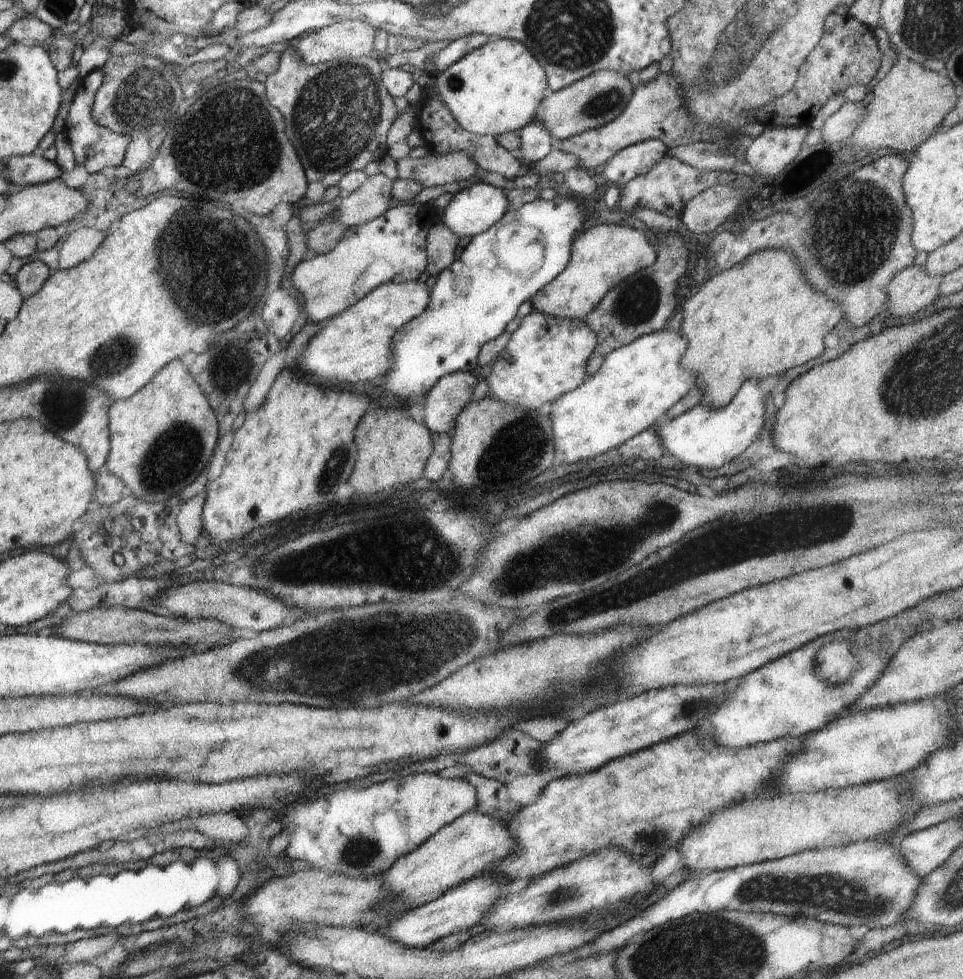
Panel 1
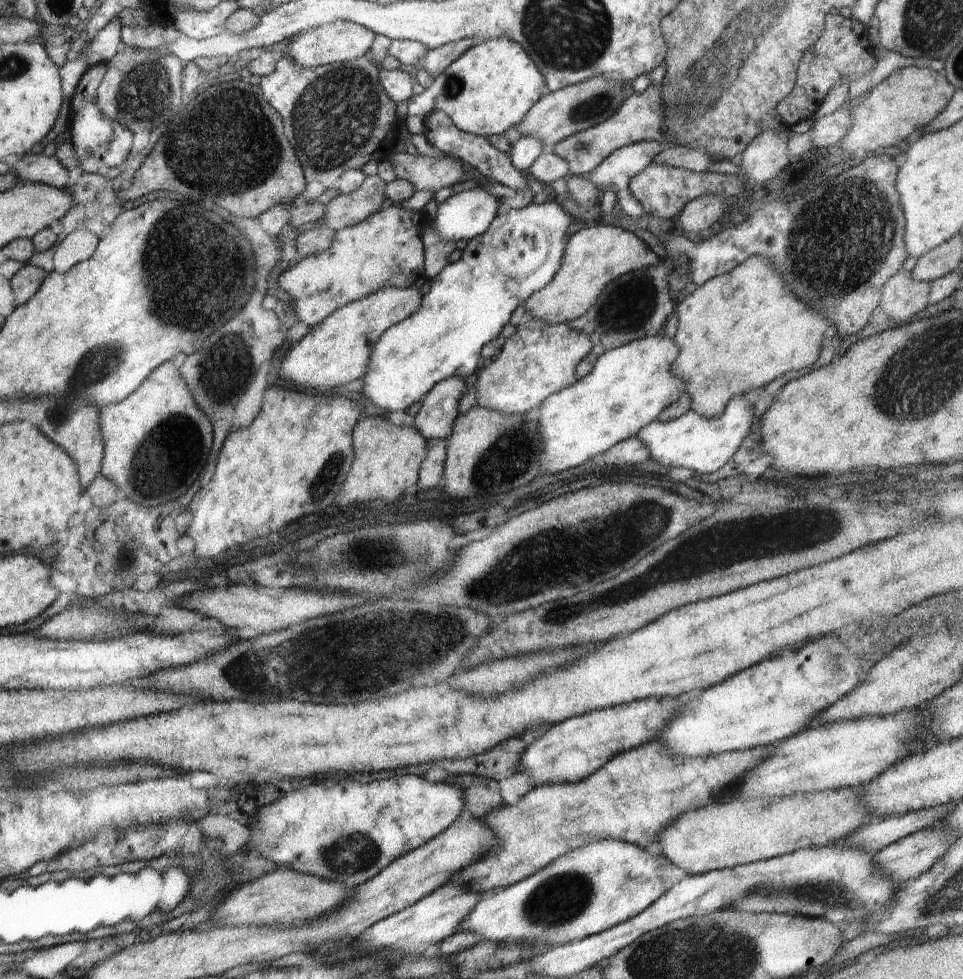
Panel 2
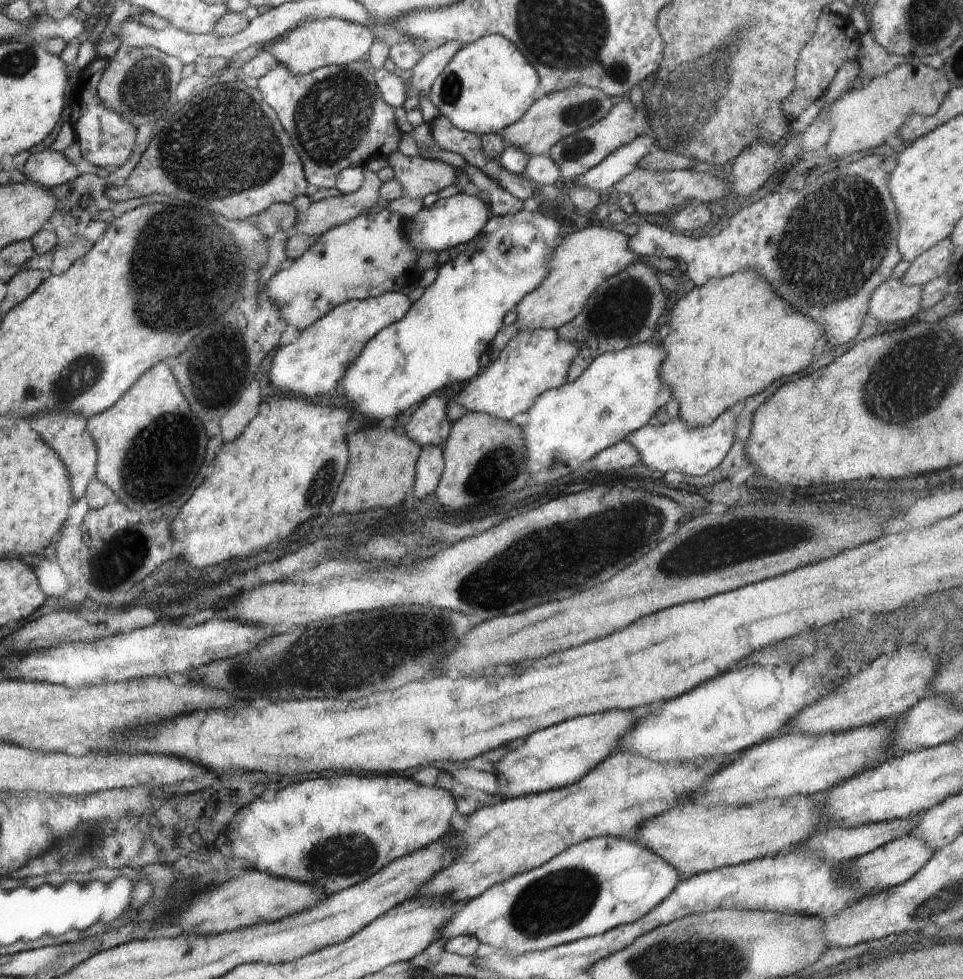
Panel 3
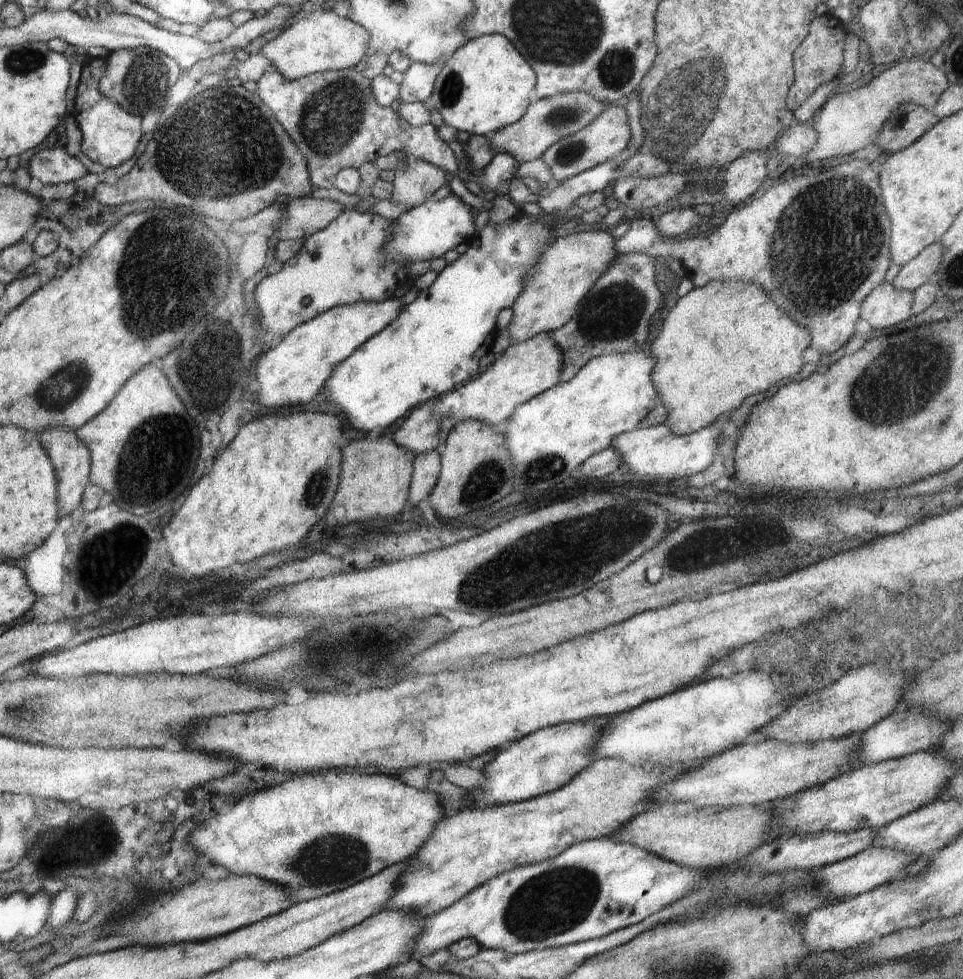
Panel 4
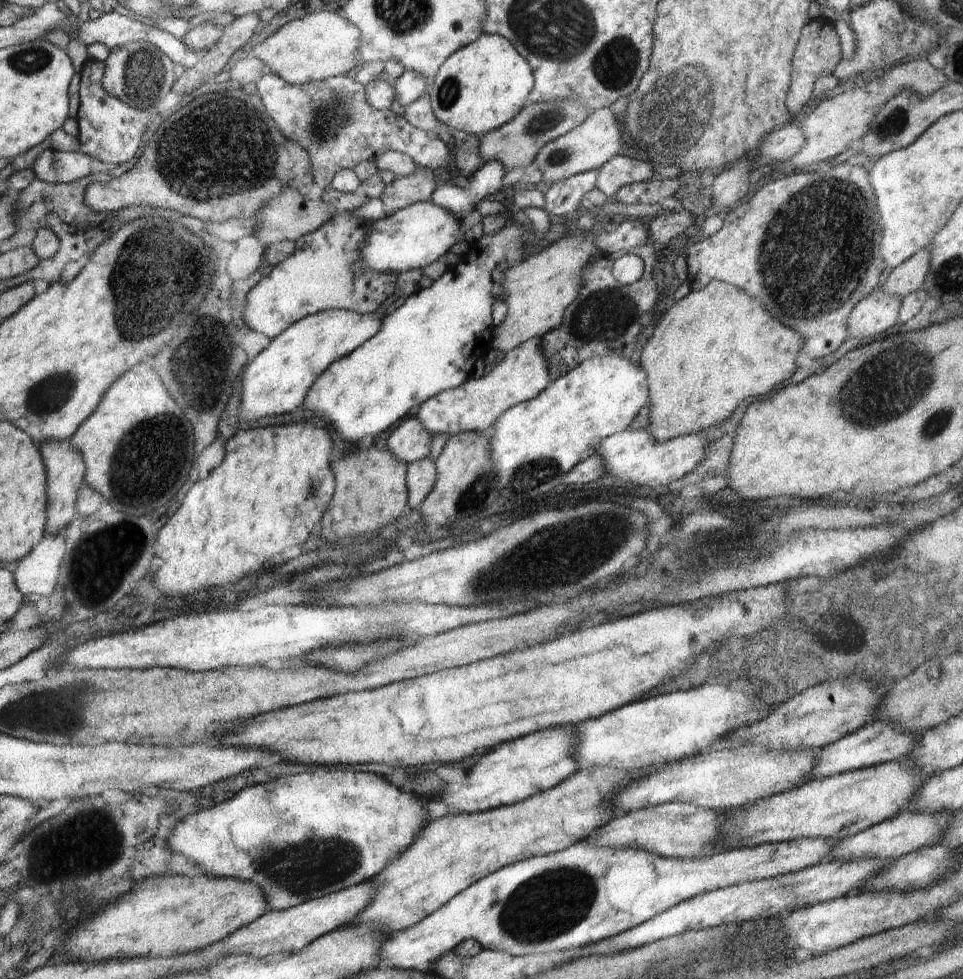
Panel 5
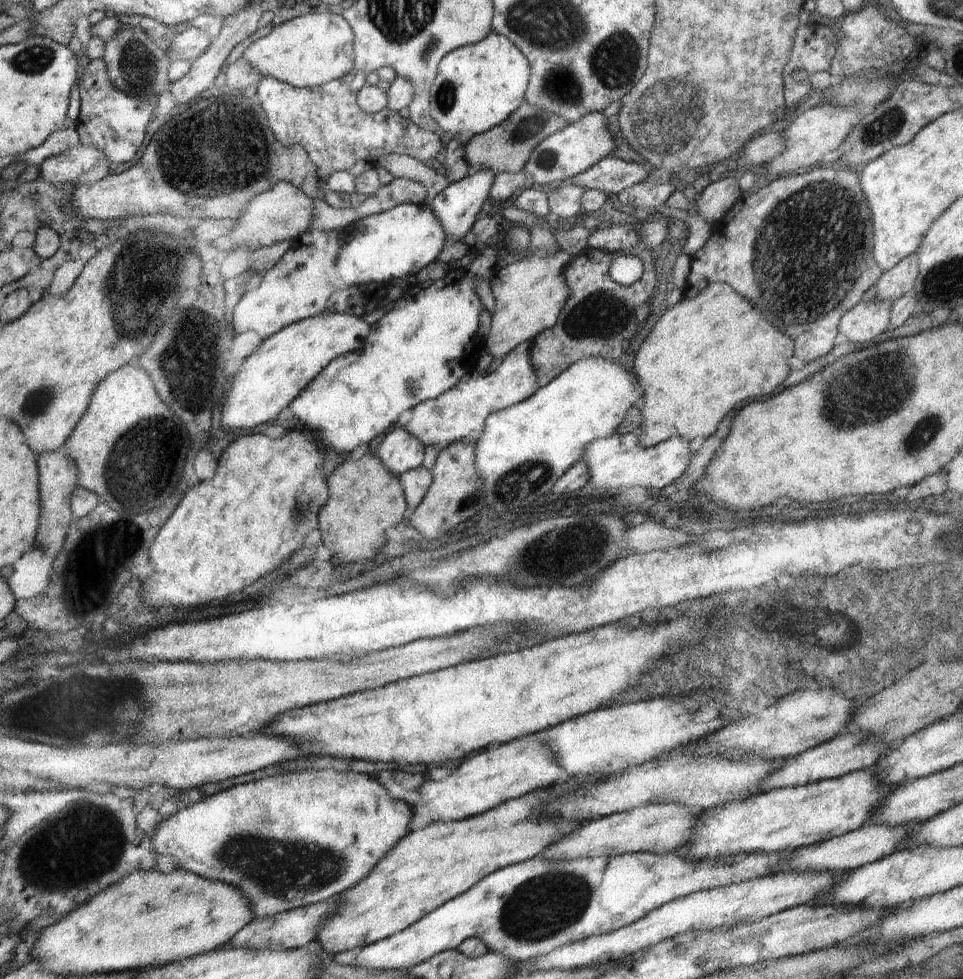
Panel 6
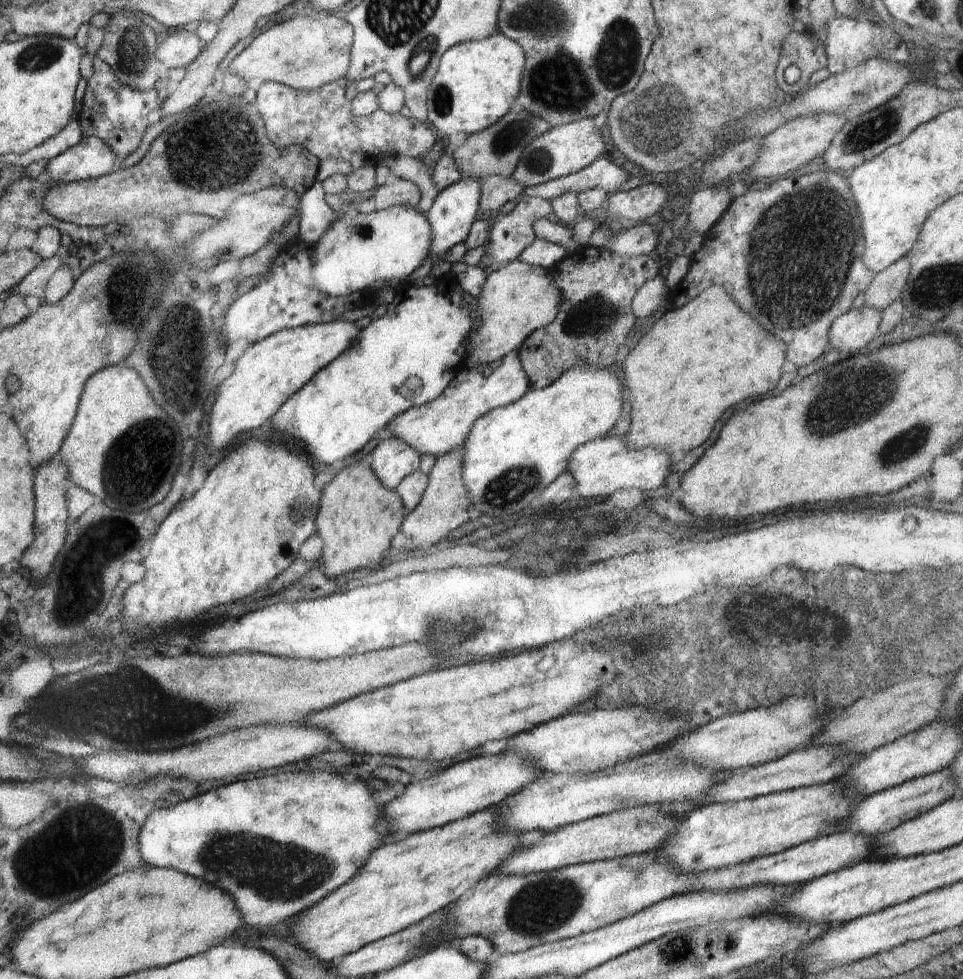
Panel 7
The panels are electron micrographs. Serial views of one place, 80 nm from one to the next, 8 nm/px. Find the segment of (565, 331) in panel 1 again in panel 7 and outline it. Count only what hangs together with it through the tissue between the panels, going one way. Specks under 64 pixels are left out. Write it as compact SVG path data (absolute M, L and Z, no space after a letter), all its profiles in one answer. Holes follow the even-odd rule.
M513 349L501 360L502 364L488 377L482 375L476 367L464 367L438 398L412 407L399 415L388 426L392 436L404 439L421 455L434 454L436 458L462 448L476 420L492 409L515 403L531 388L530 381L522 369L518 349Z

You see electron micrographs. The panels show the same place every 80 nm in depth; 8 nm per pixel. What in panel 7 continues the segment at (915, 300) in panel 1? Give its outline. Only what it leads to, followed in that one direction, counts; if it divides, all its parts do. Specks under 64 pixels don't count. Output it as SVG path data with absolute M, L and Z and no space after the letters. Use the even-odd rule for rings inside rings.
M864 305L862 307L850 309L838 318L832 321L829 330L829 344L830 344L830 354L832 352L856 352L860 348L864 348L874 337L879 334L879 326L881 323L882 310L875 309L874 307L869 307Z

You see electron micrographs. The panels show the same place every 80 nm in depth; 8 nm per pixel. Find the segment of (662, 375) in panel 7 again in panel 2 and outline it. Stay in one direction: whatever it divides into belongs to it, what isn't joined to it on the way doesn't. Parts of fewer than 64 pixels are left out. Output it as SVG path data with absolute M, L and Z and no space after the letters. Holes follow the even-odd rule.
M760 256L748 257L746 261L733 268L729 273L712 277L708 282L701 284L691 295L678 302L678 308L674 313L678 315L679 326L673 339L680 346L681 351L671 364L671 372L672 375L676 375L685 382L685 392L689 392L692 396L690 409L706 418L720 416L730 399L733 399L736 395L744 395L745 392L765 387L772 380L790 372L790 370L802 370L802 368L808 368L810 364L814 364L821 355L822 339L827 334L831 334L833 324L833 320L829 319L828 315L812 310L796 294L792 294L786 288L786 282L782 280L782 276L776 272L776 268L772 268L772 264L768 264L766 260L760 260Z

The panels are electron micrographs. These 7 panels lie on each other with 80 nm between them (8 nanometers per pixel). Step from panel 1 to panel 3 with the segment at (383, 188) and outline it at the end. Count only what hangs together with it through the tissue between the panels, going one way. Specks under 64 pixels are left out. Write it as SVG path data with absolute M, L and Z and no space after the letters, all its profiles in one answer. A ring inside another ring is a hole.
M363 169L363 183L352 194L333 196L312 203L304 213L297 212L297 232L303 235L321 235L338 225L345 225L362 213L380 205L382 182L374 171Z

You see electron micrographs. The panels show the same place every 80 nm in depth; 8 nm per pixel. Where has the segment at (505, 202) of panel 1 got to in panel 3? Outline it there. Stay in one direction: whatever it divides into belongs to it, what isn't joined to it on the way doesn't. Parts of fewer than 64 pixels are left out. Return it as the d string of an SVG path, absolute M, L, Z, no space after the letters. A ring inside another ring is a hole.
M459 192L448 198L439 198L428 208L423 208L413 218L405 218L403 229L413 245L422 252L429 250L439 253L451 246L470 242L483 230L492 217L489 206L477 195Z

